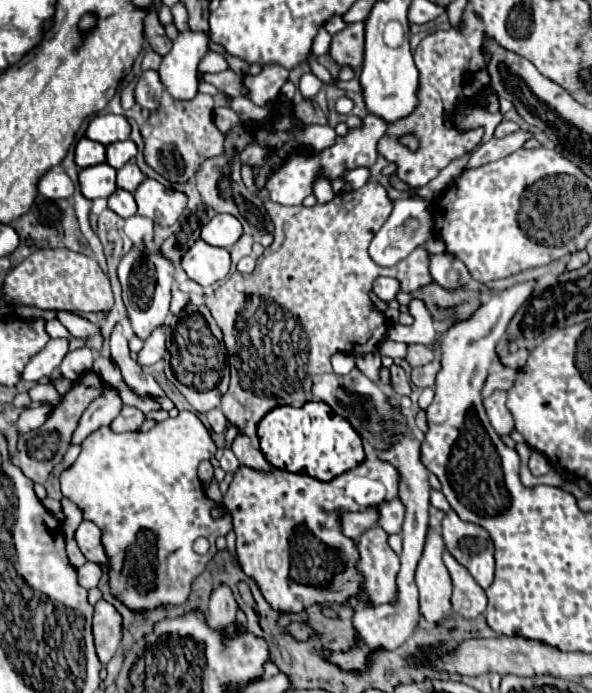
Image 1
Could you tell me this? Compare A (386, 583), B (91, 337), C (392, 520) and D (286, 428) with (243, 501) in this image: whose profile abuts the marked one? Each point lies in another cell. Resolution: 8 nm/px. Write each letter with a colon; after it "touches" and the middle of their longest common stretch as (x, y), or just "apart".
A: touches (358, 568)
B: apart
C: touches (386, 501)
D: touches (315, 477)

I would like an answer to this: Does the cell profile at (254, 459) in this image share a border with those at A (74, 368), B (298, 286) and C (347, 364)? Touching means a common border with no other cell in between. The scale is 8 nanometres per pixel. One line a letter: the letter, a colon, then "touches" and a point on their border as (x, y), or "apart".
A: apart
B: touches (248, 435)
C: apart

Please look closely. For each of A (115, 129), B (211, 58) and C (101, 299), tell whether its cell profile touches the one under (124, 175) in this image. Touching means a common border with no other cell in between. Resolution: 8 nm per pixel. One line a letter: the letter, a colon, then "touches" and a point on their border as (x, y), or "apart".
A: apart
B: apart
C: apart

